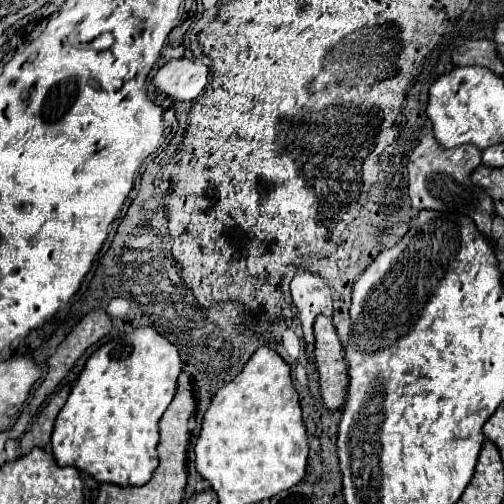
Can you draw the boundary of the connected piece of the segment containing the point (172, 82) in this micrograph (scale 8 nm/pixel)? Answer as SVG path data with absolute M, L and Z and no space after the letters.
M170 59L154 75L154 83L160 91L178 101L196 99L208 83L208 67L200 61Z

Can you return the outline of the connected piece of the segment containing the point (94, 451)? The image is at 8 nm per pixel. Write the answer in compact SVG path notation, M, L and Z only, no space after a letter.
M138 327L118 341L110 341L96 349L86 361L82 373L70 389L66 405L60 409L50 449L60 467L76 467L100 483L120 487L146 485L158 467L158 421L176 395L176 379L182 371L178 349L164 341L152 327Z

